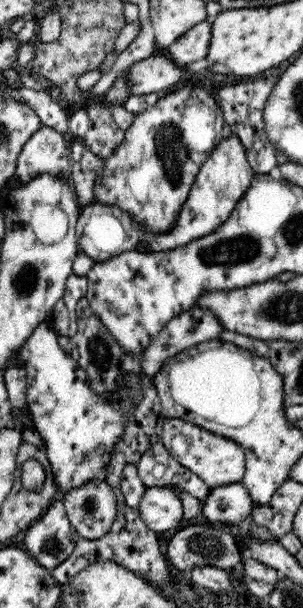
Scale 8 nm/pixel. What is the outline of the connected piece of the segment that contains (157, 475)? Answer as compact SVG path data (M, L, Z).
M161 440L142 454L136 472L146 488L177 485L183 492L201 501L211 489L198 475L182 466Z

